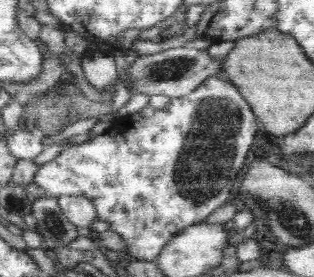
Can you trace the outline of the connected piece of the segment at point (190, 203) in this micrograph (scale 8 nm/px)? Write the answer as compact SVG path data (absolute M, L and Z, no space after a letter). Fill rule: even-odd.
M217 75L204 79L204 81L195 87L189 94L183 95L179 98L170 98L168 105L163 110L153 108L145 108L134 112L132 115L124 117L119 116L112 121L110 129L97 136L87 136L85 142L82 144L73 144L65 148L53 160L48 161L37 169L33 181L37 186L45 190L45 194L49 197L58 197L59 195L83 196L88 198L97 210L97 218L105 220L110 226L110 230L116 232L121 236L126 244L125 250L129 256L130 261L155 261L160 250L166 245L166 242L174 237L180 230L185 227L194 225L197 222L202 222L210 214L215 213L221 206L229 200L231 189L238 185L238 180L242 175L245 160L247 160L247 152L253 146L253 140L257 136L257 118L251 112L251 106L243 100L243 96L239 94L239 90L225 80L223 75Z

